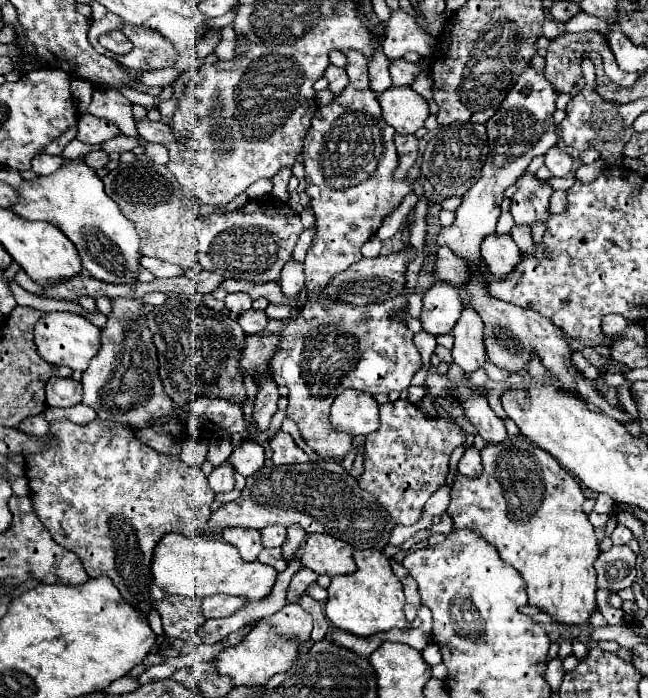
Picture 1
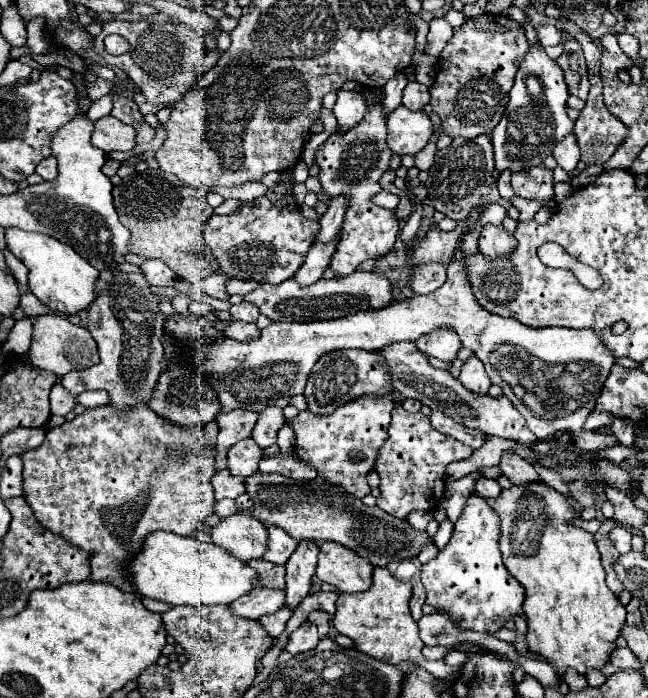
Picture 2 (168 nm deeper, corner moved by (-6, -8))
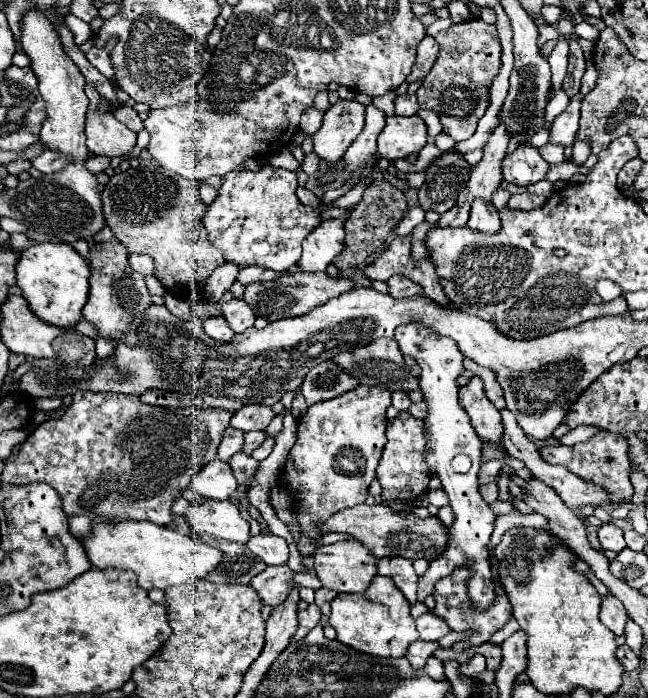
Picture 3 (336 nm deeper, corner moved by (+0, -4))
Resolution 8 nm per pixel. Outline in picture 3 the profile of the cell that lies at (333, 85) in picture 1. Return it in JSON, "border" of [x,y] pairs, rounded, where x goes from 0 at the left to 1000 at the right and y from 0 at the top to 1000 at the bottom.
{"border":[[[520,145],[502,159],[495,185],[483,193],[486,219],[505,231],[508,245],[489,254],[492,265],[508,265],[517,259],[514,236],[520,236],[535,211],[548,202],[548,196],[557,191],[563,176],[563,153],[551,145]]]}

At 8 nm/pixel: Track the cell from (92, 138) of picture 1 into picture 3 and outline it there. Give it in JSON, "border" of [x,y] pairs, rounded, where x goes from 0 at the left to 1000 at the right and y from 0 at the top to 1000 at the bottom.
{"border":[[[133,119],[131,133],[137,139],[137,159],[131,176],[134,213],[144,222],[165,222],[165,225],[196,222],[208,211],[211,193],[202,185],[190,182],[190,176],[184,176],[171,162],[165,165],[147,162],[156,136],[144,122]]]}

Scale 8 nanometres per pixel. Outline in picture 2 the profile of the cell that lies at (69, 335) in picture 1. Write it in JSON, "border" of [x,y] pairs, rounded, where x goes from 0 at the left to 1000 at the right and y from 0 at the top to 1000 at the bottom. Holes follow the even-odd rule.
{"border":[[[63,451],[63,454],[54,454],[54,463],[51,463],[51,489],[45,500],[45,514],[48,520],[54,520],[54,526],[97,540],[106,532],[147,523],[153,517],[153,509],[150,509],[150,494],[131,468],[113,466],[91,451]],[[131,500],[137,503],[137,511],[134,517],[122,520],[122,503],[131,503]]]}

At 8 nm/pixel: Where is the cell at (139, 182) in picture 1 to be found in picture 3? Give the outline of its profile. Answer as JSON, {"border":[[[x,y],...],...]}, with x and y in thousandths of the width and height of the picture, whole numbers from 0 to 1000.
{"border":[[[245,236],[224,242],[196,242],[168,256],[156,277],[159,308],[177,340],[193,348],[199,362],[224,362],[239,374],[242,403],[267,423],[292,423],[298,411],[313,411],[332,383],[344,380],[344,362],[326,354],[313,325],[316,291],[307,279],[307,262],[282,256]]]}

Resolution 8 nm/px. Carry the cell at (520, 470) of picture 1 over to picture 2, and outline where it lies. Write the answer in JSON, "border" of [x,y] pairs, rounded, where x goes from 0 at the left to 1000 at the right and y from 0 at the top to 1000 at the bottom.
{"border":[[[835,689],[810,692],[810,698],[789,695],[785,701],[773,701],[770,712],[752,715],[752,721],[773,744],[770,787],[776,792],[776,807],[810,844],[807,875],[816,898],[816,930],[856,953],[860,964],[869,964],[875,956],[884,956],[890,964],[903,964],[909,956],[927,958],[949,930],[949,915],[966,891],[968,877],[952,861],[949,850],[934,838],[934,818],[915,766],[884,752],[884,744],[897,744],[897,732],[884,723],[887,715],[866,709]]]}

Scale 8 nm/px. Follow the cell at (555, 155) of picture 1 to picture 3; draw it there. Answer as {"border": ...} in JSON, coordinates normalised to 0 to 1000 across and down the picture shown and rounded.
{"border":[[[897,133],[884,136],[878,142],[878,150],[872,153],[872,159],[856,168],[853,182],[850,182],[850,193],[847,193],[850,205],[863,205],[869,211],[884,208],[884,199],[887,199],[887,191],[890,191],[890,182],[894,182],[897,142],[900,142]]]}

